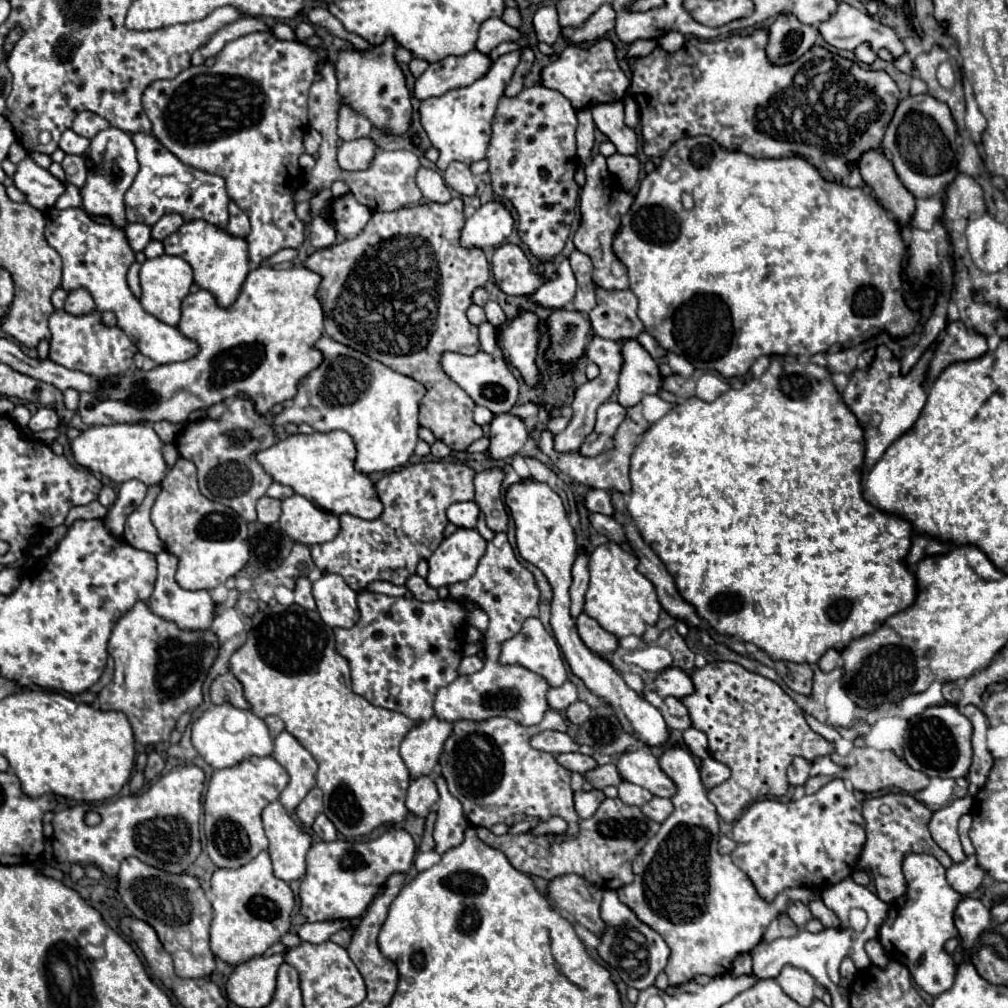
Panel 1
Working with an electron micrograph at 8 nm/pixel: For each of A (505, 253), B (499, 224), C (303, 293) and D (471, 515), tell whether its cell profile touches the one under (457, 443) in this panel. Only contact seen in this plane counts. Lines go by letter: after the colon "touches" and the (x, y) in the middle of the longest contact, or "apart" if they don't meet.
A: touches (489, 265)
B: touches (468, 246)
C: touches (317, 296)
D: apart

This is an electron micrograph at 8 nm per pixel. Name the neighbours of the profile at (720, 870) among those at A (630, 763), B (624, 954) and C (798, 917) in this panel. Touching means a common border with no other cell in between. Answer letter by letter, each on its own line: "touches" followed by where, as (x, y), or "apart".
A: touches (670, 777)
B: touches (647, 925)
C: touches (795, 902)

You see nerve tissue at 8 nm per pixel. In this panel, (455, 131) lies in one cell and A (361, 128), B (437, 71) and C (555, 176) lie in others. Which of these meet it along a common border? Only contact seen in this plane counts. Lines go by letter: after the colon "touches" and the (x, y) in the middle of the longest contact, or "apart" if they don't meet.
A: apart
B: touches (459, 86)
C: touches (491, 127)

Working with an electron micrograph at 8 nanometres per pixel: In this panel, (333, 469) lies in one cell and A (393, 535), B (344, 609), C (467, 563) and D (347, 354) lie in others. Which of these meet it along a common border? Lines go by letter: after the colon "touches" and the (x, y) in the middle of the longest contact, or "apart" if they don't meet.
A: touches (365, 518)
B: apart
C: apart
D: touches (354, 444)

